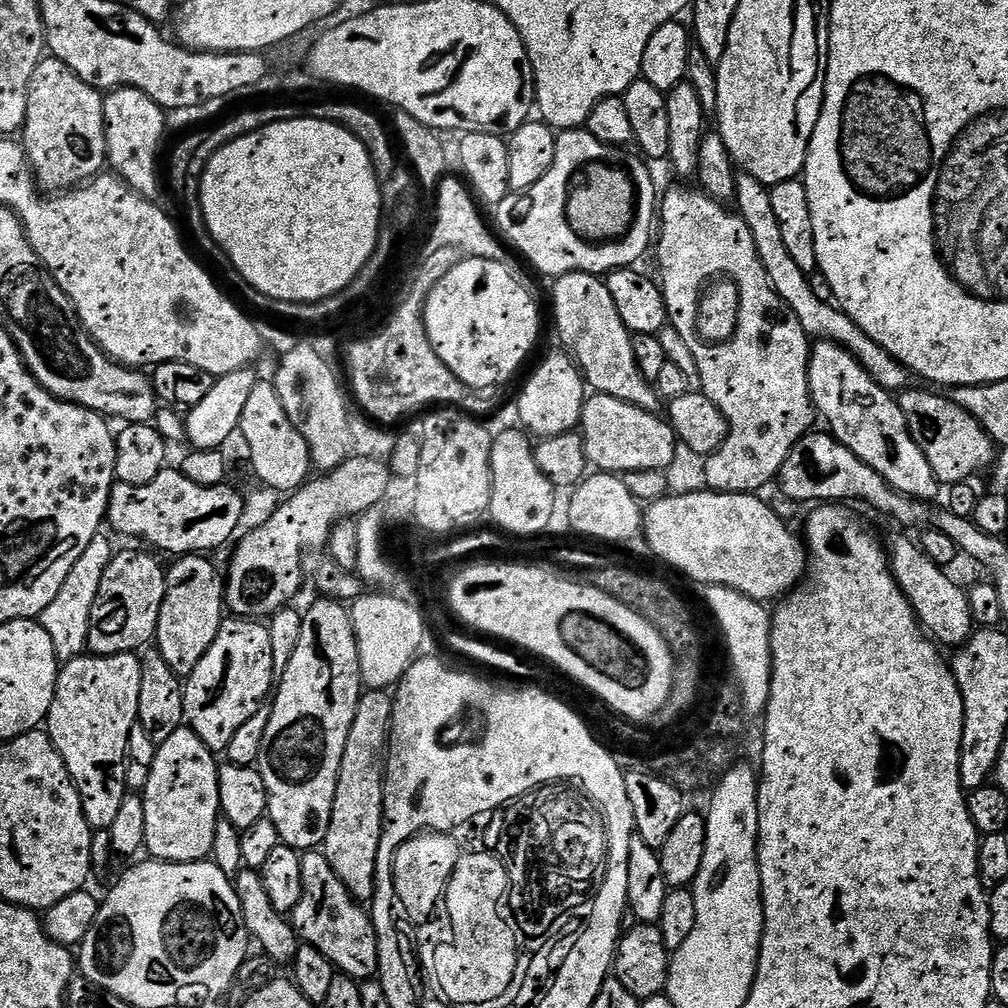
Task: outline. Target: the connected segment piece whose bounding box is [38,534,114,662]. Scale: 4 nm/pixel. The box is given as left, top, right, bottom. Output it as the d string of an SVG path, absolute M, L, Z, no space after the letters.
M101 534L86 546L86 554L78 558L74 564L74 570L70 570L70 578L62 582L62 590L58 590L58 598L46 606L46 610L38 618L38 623L50 634L50 638L56 647L56 655L61 661L75 660L78 656L85 655L88 643L88 627L90 626L90 614L94 610L94 602L98 598L98 590L102 586L102 578L110 566L114 555L114 547Z

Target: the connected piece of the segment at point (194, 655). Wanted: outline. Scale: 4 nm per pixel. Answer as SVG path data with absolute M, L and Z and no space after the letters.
M189 554L167 569L166 594L162 614L154 637L160 657L181 677L188 677L198 662L210 650L218 630L226 619L226 580L204 554Z

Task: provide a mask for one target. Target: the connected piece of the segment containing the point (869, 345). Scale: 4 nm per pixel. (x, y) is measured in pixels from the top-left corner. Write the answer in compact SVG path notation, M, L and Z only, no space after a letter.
M751 174L745 176L739 177L736 181L735 199L736 203L738 202L736 206L740 215L750 226L752 237L756 242L756 249L759 251L760 260L764 264L772 288L787 302L790 310L794 310L794 314L798 314L798 318L810 334L816 335L817 332L820 338L825 341L839 344L841 348L848 349L856 357L856 361L872 375L874 382L878 382L893 394L907 389L910 384L908 381L909 369L885 348L880 347L839 307L833 306L831 308L830 305L820 301L820 296L812 289L807 274L800 269L799 262L792 257L795 256L793 249L789 248L787 242L782 238L782 230L776 232L776 226L779 224L778 218L772 220L774 212L768 212L768 208L773 208L772 193L769 187Z

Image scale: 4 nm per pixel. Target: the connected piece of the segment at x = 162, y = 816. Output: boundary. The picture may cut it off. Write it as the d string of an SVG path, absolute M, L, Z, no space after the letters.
M181 726L170 734L170 738L159 741L156 757L152 760L152 773L144 784L142 799L146 814L144 842L155 859L174 864L195 864L204 862L212 855L216 824L222 819L220 811L220 770L217 757L198 738L198 734L187 726Z

